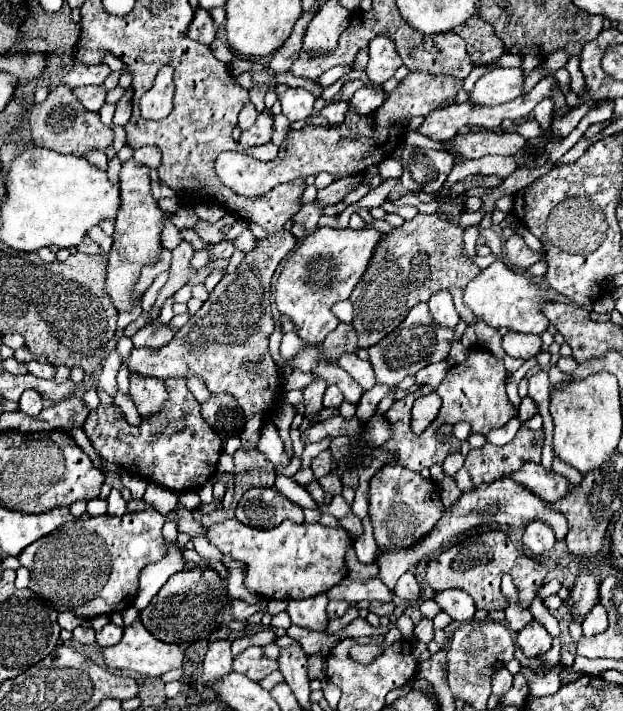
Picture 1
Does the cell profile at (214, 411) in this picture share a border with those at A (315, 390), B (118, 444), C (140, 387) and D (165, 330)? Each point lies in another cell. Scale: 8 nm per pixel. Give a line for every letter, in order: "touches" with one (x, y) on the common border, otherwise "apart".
A: apart
B: touches (208, 423)
C: apart
D: apart

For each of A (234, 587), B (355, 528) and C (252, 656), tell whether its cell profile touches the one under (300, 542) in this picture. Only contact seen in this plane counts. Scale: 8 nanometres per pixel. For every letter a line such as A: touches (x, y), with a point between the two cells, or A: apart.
A: touches (244, 574)
B: touches (348, 531)
C: apart

